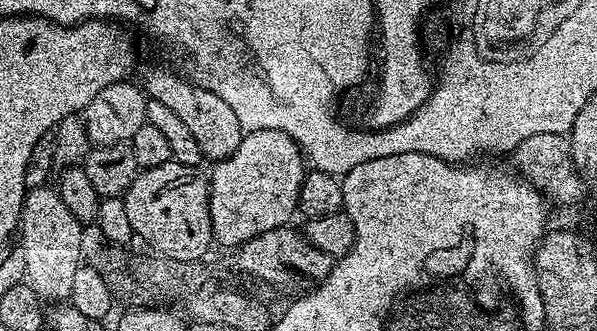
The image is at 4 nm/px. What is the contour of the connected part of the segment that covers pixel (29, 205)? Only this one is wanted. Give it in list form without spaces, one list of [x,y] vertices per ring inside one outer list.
[[[51,186],[31,188],[24,196],[24,206],[20,208],[20,221],[18,224],[18,241],[22,249],[26,249],[26,279],[32,284],[36,294],[41,300],[60,299],[56,301],[67,301],[70,297],[70,288],[74,278],[74,273],[82,265],[80,250],[84,247],[84,235],[82,224],[66,209],[66,201],[62,201],[60,192]]]

